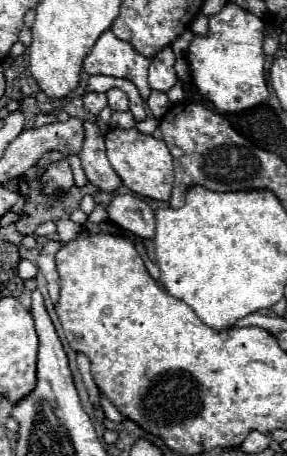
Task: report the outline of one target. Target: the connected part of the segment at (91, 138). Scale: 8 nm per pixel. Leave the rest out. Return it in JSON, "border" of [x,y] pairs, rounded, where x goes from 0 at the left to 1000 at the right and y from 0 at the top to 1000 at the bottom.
{"border":[[[296,265],[289,279],[296,279],[296,314],[275,336],[275,349],[296,371],[296,384],[338,414],[394,423],[422,406],[422,393],[366,340],[359,292],[317,265]]]}

